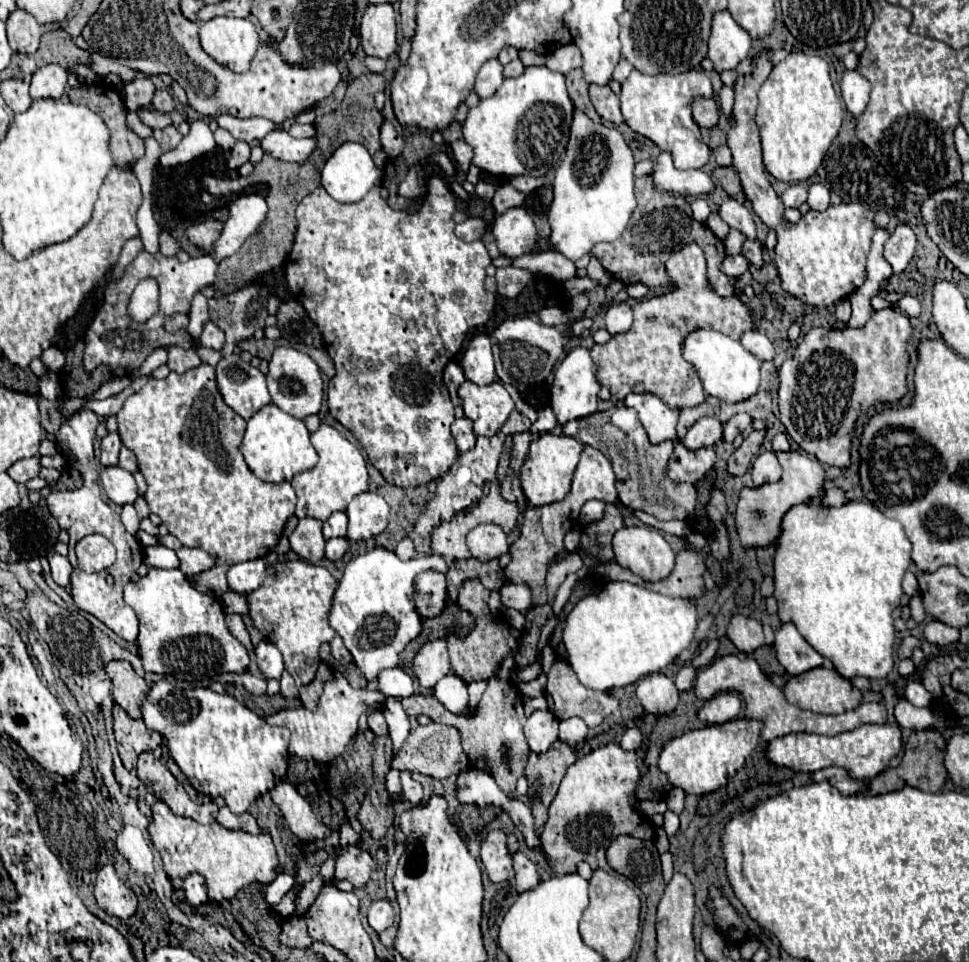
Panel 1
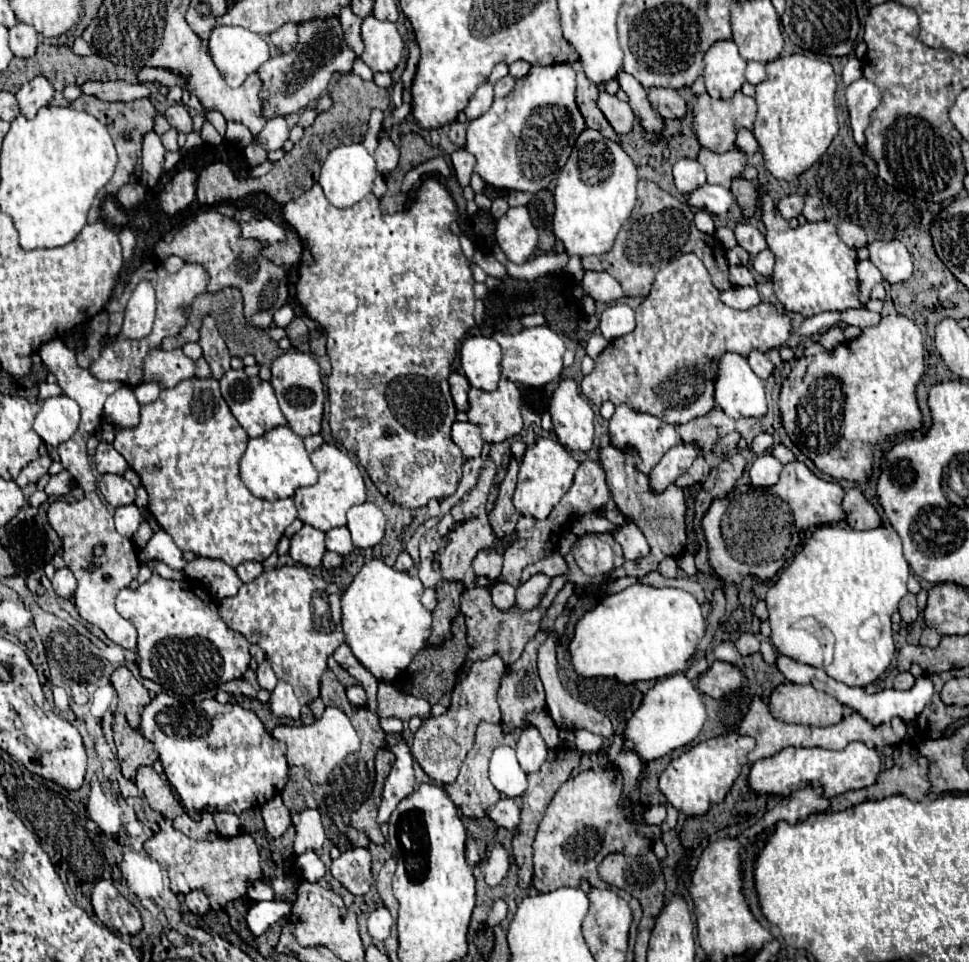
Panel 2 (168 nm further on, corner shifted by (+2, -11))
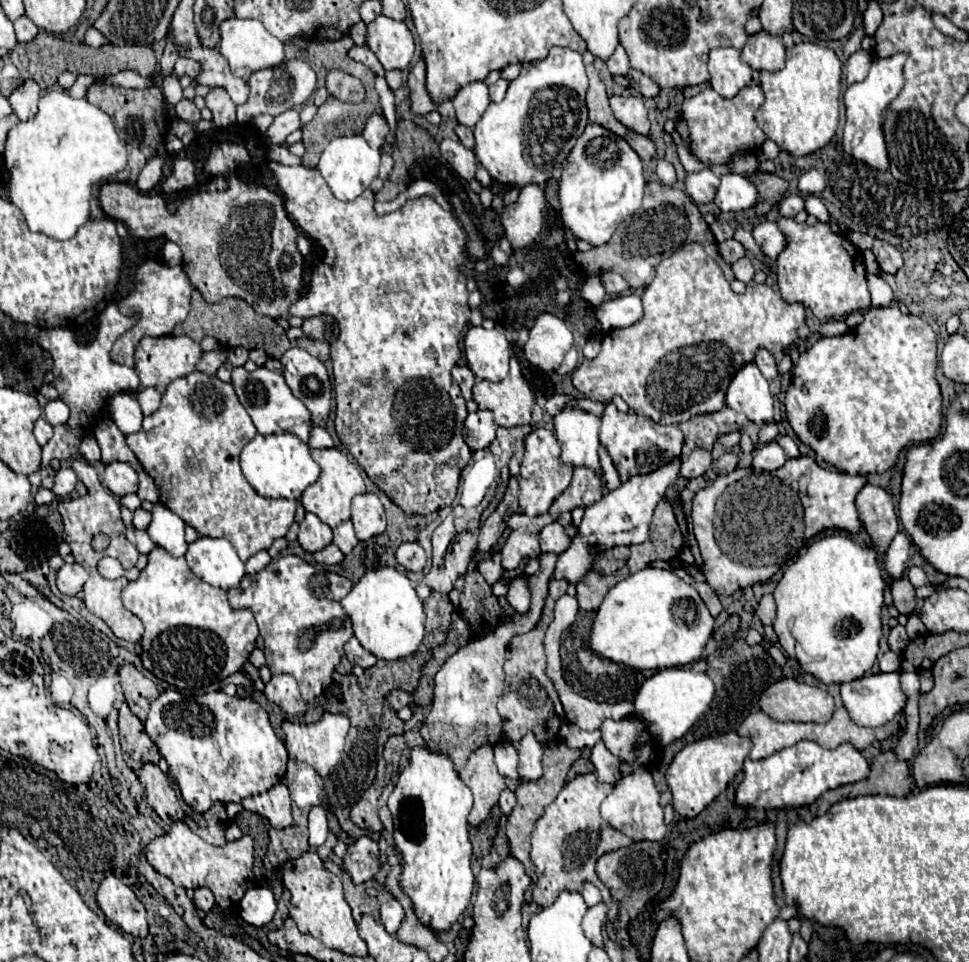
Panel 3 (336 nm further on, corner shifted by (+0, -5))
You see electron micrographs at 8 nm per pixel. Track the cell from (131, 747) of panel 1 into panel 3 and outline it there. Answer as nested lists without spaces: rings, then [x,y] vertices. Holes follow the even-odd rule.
[[[128,703],[120,707],[120,745],[124,761],[132,771],[138,771],[144,763],[158,763],[160,751],[154,741],[146,735],[144,723],[128,709]]]

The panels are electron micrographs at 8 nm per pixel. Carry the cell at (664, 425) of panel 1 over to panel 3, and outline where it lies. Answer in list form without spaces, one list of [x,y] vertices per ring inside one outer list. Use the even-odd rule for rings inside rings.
[[[614,403],[606,405],[600,421],[602,421],[600,443],[606,447],[608,455],[612,457],[612,463],[618,469],[618,475],[622,481],[626,481],[626,477],[632,477],[632,475],[652,473],[664,467],[666,463],[670,463],[674,457],[680,457],[684,439],[678,425],[660,425],[636,413],[620,413]]]

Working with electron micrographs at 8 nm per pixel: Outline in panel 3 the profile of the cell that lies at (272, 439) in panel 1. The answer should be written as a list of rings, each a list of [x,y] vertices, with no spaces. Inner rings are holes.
[[[278,433],[278,435],[256,435],[240,455],[240,467],[252,489],[262,497],[284,497],[300,499],[302,491],[320,477],[320,467],[310,457],[310,449],[296,435]]]

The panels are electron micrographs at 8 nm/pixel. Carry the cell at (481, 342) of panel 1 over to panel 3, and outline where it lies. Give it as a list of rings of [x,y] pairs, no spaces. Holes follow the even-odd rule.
[[[470,327],[464,337],[468,367],[478,379],[502,381],[508,375],[512,345],[500,329]]]

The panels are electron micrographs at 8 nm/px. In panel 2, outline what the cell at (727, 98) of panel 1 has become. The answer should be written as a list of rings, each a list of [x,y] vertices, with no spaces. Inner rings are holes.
[[[736,129],[736,145],[742,149],[742,151],[746,151],[746,153],[756,153],[756,151],[760,151],[760,147],[758,147],[758,141],[754,139],[754,135],[752,135],[752,131],[750,129]]]

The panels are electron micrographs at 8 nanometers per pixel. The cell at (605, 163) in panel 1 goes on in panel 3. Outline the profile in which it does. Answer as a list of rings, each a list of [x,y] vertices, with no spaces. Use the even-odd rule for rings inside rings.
[[[590,123],[570,151],[560,177],[558,195],[562,221],[578,239],[588,241],[594,247],[604,245],[610,241],[620,221],[640,207],[644,187],[646,183],[638,153],[622,137],[602,125]]]

